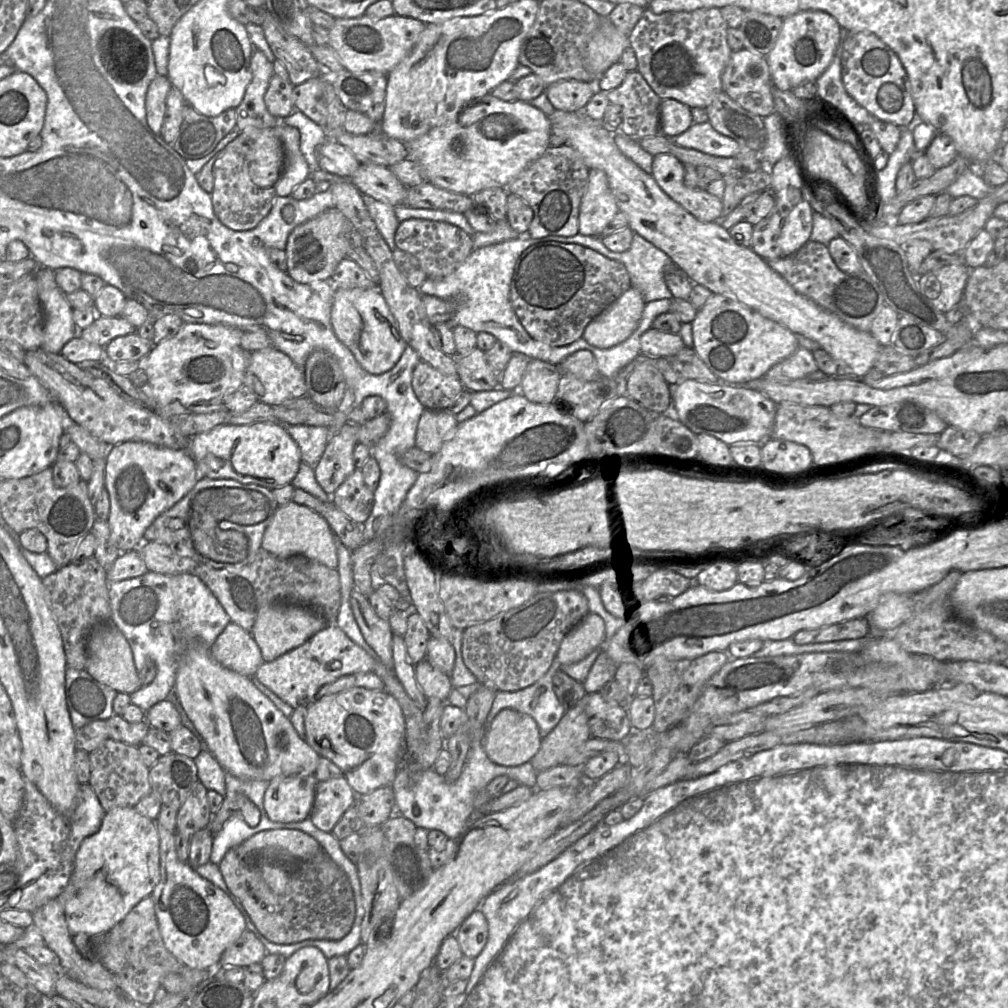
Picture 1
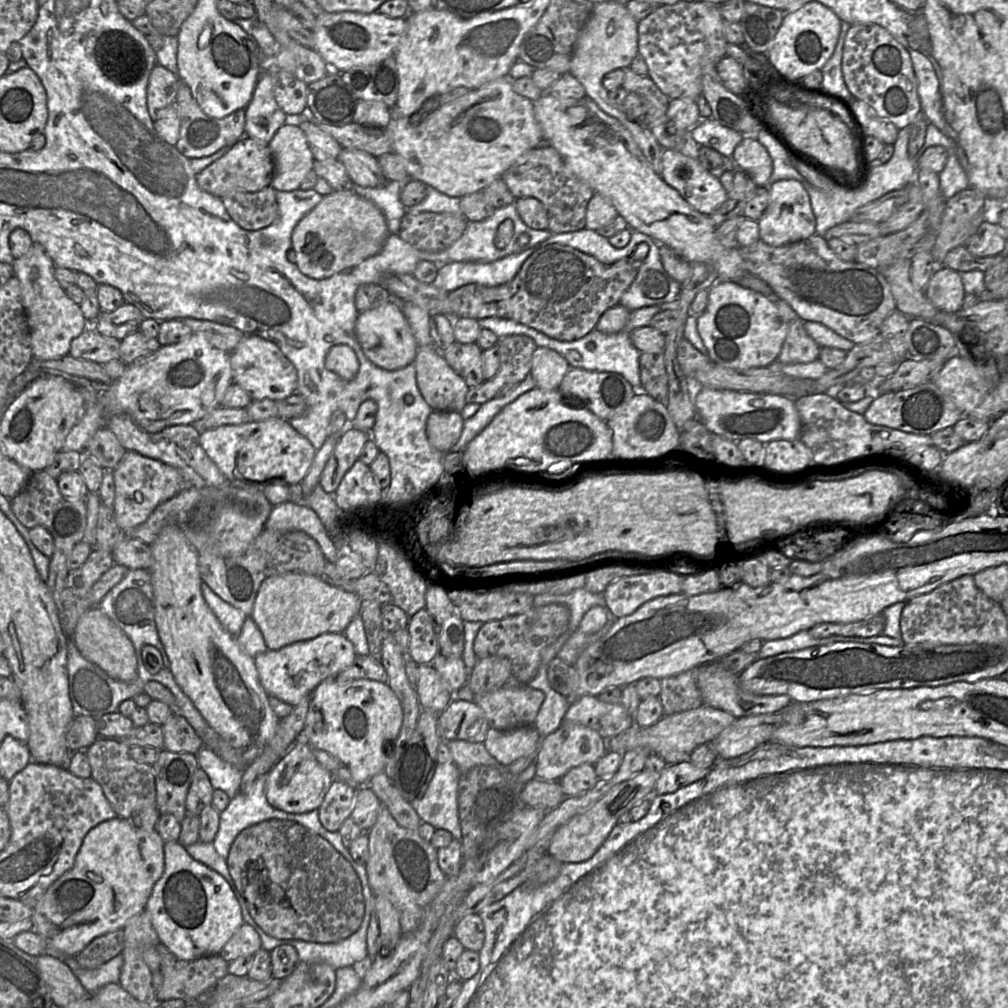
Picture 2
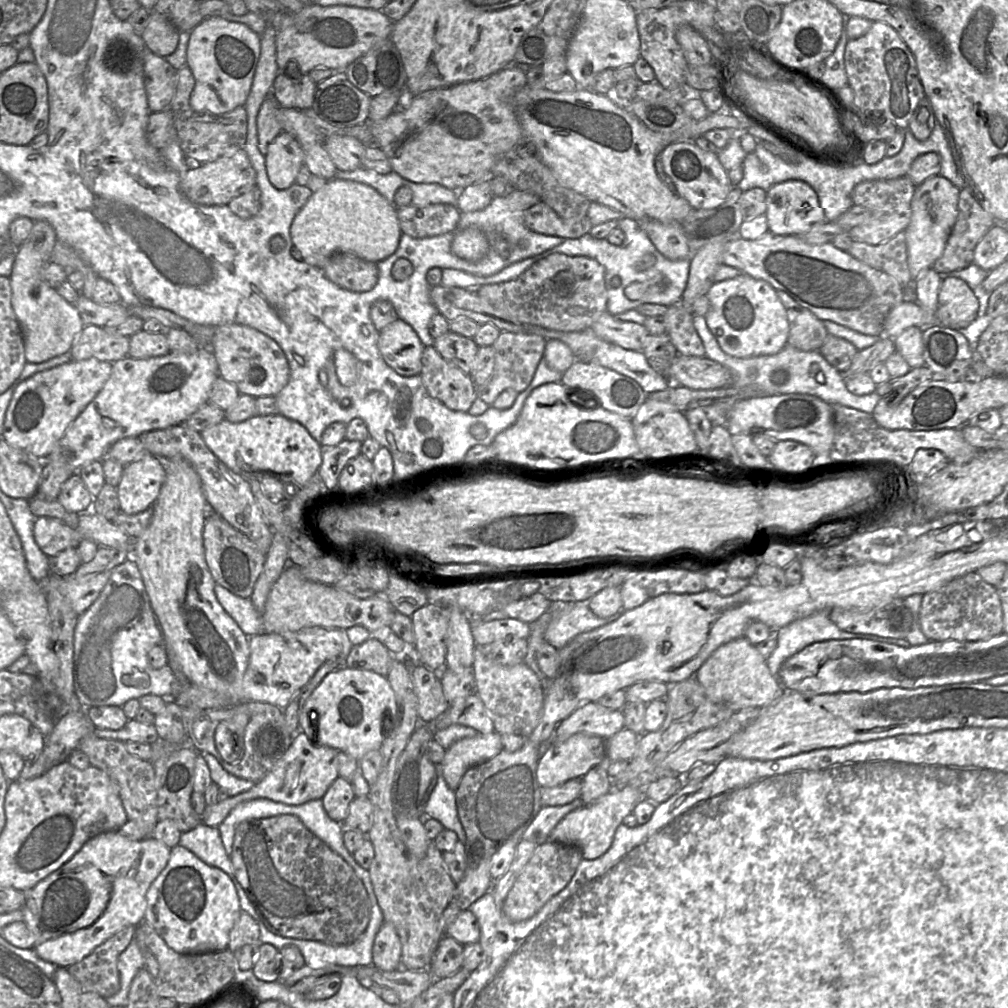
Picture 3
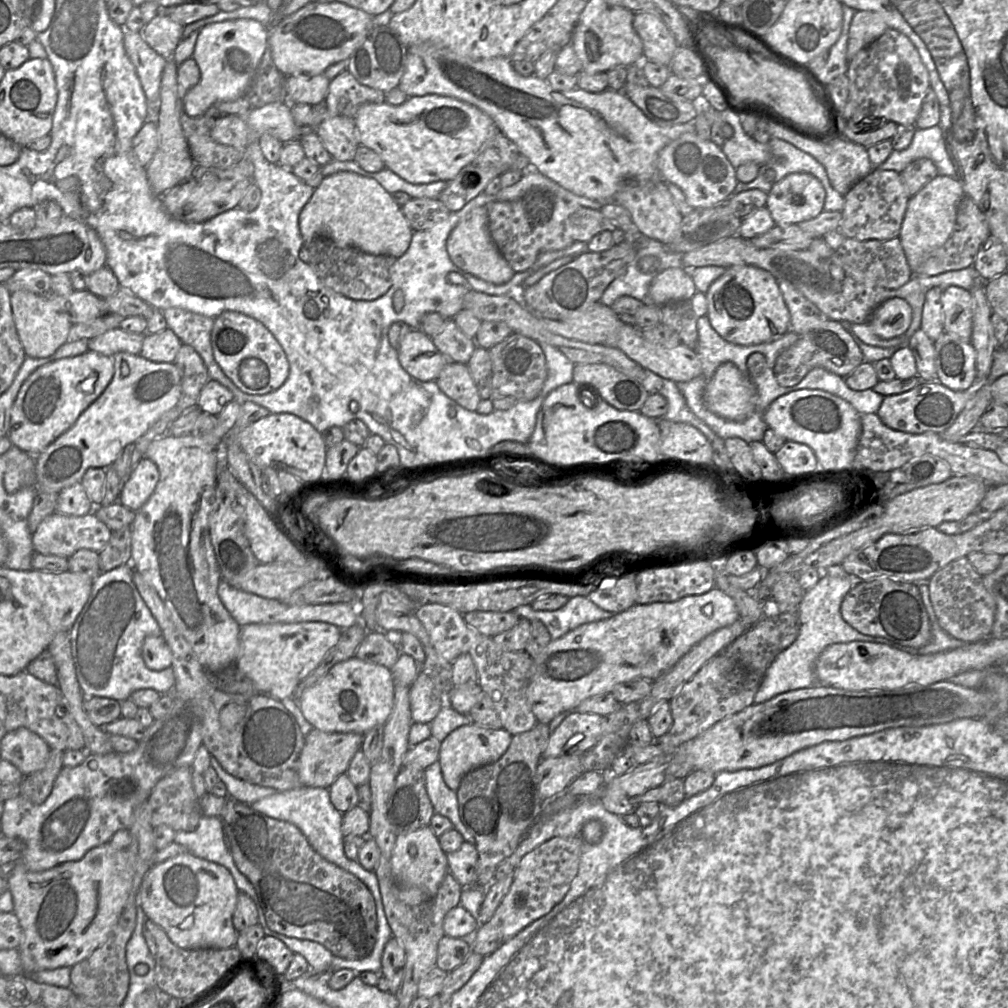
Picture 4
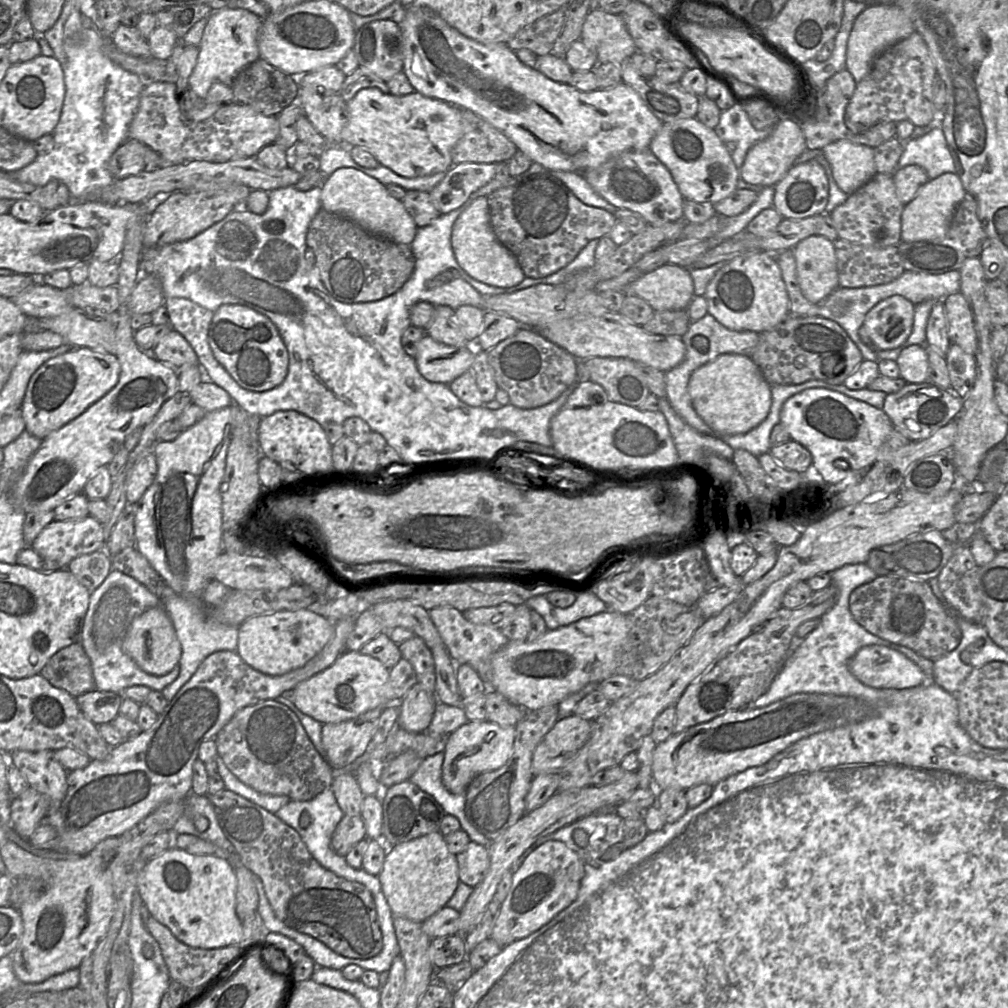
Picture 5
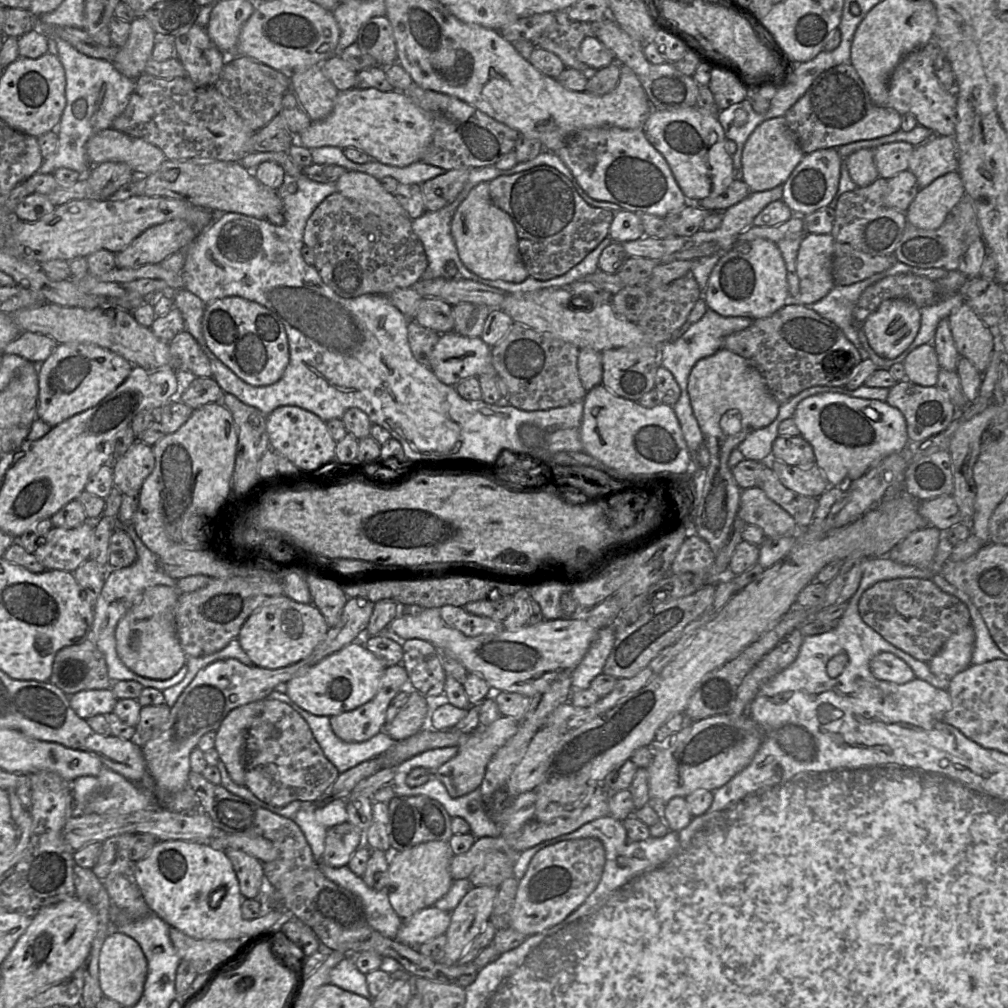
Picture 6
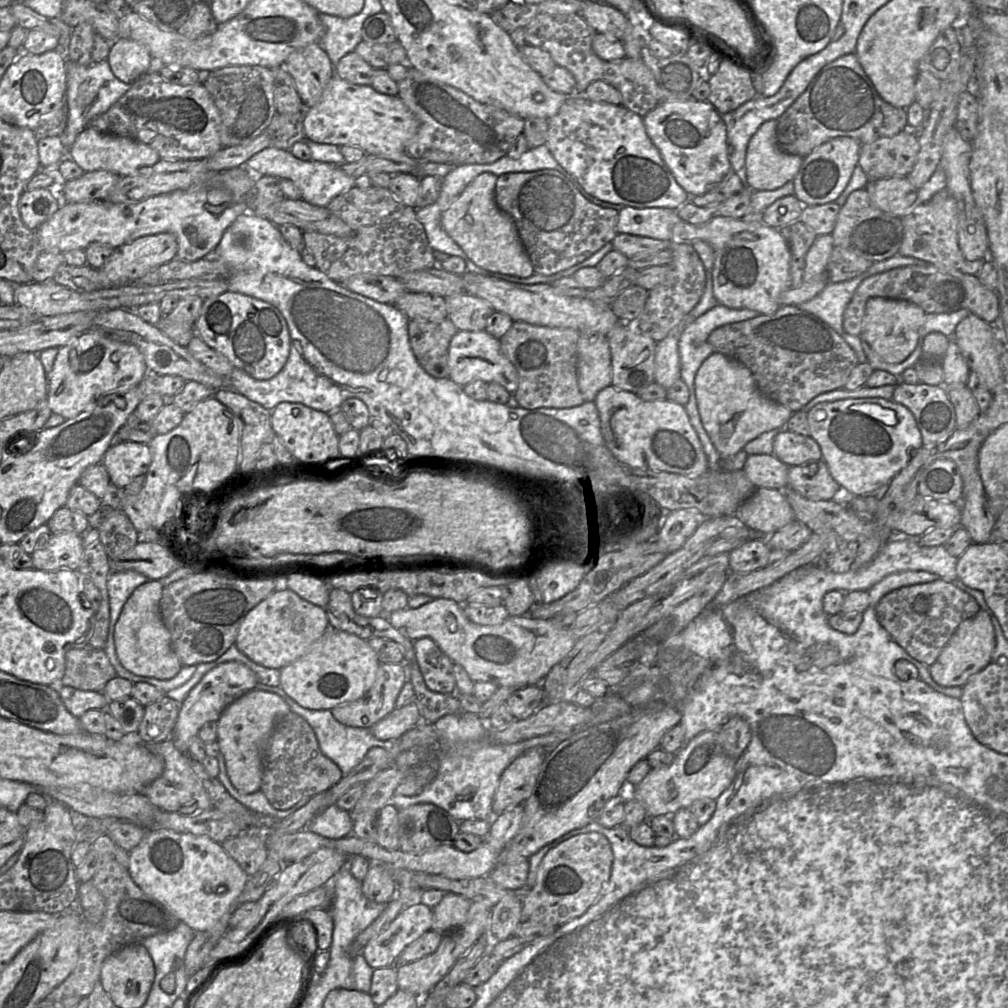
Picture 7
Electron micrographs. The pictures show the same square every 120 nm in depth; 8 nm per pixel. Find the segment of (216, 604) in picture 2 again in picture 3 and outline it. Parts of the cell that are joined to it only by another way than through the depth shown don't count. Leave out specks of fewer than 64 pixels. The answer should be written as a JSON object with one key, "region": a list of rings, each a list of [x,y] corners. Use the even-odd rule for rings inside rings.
{"region":[[[218,584],[215,585],[214,592],[225,612],[245,635],[250,637],[265,632],[262,615],[255,609],[250,598],[236,596]]]}

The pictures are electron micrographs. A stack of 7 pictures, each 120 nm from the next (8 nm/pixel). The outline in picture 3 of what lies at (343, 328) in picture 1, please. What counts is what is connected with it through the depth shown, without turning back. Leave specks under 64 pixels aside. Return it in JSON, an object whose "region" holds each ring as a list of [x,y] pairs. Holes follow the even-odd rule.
{"region":[[[398,318],[379,331],[378,348],[385,363],[399,375],[420,375],[424,346],[405,321]]]}

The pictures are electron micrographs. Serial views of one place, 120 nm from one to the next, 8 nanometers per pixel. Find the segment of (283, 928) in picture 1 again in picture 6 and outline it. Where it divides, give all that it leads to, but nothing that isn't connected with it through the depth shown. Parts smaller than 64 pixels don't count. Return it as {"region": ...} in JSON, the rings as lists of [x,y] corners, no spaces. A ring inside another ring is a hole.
{"region":[[[193,771],[189,773],[189,786],[194,790],[200,800],[201,811],[210,816],[217,829],[231,835],[261,836],[272,841],[274,845],[279,848],[280,856],[276,860],[263,863],[264,876],[277,891],[278,901],[283,905],[283,908],[289,914],[309,926],[319,941],[329,950],[342,952],[346,957],[350,955],[360,955],[364,952],[372,952],[380,955],[382,958],[391,957],[396,959],[403,970],[406,970],[412,976],[423,977],[435,982],[453,984],[462,988],[466,988],[474,982],[480,969],[477,969],[473,963],[445,965],[436,962],[419,953],[417,947],[403,944],[396,939],[390,939],[374,930],[367,923],[362,899],[358,895],[332,882],[323,874],[314,859],[305,835],[292,819],[273,813],[257,806],[251,801],[236,796],[227,791],[222,785],[212,784],[206,780],[202,774]]]}

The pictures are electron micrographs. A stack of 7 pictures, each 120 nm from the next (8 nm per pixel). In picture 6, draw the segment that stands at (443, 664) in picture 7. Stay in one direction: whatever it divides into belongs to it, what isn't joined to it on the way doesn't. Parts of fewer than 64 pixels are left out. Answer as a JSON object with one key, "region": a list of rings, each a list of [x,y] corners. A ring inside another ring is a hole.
{"region":[[[408,639],[402,644],[404,666],[409,687],[425,697],[436,697],[444,692],[446,673],[436,648],[421,639]]]}

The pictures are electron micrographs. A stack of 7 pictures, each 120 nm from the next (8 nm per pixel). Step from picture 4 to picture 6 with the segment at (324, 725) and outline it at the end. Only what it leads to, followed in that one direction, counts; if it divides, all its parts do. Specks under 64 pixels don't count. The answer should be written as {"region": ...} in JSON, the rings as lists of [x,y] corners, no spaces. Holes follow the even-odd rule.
{"region":[[[362,641],[353,642],[324,658],[301,676],[287,682],[286,694],[302,709],[316,716],[335,716],[370,701],[378,692],[384,664]]]}

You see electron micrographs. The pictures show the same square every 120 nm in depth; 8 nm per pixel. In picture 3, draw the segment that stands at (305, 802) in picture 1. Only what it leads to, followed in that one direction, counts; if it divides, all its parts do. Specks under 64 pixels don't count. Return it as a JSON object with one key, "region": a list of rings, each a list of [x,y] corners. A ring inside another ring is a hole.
{"region":[[[299,729],[287,751],[261,781],[246,792],[205,806],[201,822],[210,827],[218,827],[237,804],[257,798],[266,798],[287,805],[300,805],[310,800],[321,799],[329,786],[339,777],[337,769],[339,752],[331,747],[311,743]]]}

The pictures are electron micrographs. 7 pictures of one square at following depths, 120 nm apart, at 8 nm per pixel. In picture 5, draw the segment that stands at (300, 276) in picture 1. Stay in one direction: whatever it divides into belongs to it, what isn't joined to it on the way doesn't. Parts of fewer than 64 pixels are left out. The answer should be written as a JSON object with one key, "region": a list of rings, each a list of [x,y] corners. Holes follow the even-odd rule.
{"region":[[[343,167],[325,177],[321,188],[321,209],[349,218],[372,235],[398,244],[413,242],[418,228],[413,218],[402,201],[391,196],[377,179],[355,168]]]}

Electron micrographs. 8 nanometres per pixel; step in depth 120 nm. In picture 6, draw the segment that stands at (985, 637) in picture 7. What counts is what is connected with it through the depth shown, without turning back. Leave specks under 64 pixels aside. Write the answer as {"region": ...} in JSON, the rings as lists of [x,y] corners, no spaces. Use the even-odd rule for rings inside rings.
{"region":[[[970,625],[954,633],[941,650],[928,662],[938,677],[952,679],[971,665],[975,632]]]}

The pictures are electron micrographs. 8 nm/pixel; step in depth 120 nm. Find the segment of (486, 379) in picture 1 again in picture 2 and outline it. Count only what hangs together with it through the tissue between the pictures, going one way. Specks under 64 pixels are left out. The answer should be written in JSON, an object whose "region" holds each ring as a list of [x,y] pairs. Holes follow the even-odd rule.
{"region":[[[454,341],[441,353],[448,365],[469,388],[477,387],[485,381],[482,369],[482,350],[476,343],[461,344]]]}

